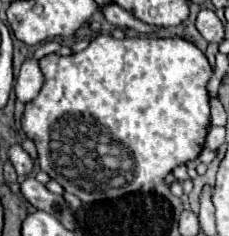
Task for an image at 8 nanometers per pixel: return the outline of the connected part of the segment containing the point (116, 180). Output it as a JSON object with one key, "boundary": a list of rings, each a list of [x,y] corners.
{"boundary":[[[98,34],[90,46],[82,52],[70,54],[70,56],[58,56],[58,54],[48,54],[40,60],[40,70],[44,74],[44,84],[40,94],[26,104],[24,116],[22,116],[22,128],[26,132],[26,136],[30,140],[34,140],[36,148],[38,148],[38,162],[40,168],[54,178],[56,182],[60,182],[64,186],[66,192],[76,194],[82,202],[98,202],[98,200],[112,200],[112,198],[120,198],[124,194],[132,194],[138,190],[150,190],[156,184],[162,184],[164,176],[170,174],[170,170],[178,164],[186,164],[188,160],[198,158],[200,150],[204,148],[204,138],[210,126],[210,106],[208,106],[208,90],[206,84],[212,76],[212,68],[208,64],[208,58],[204,56],[204,52],[192,42],[186,40],[182,36],[174,36],[174,38],[124,38],[124,40],[116,40],[112,34]]]}

